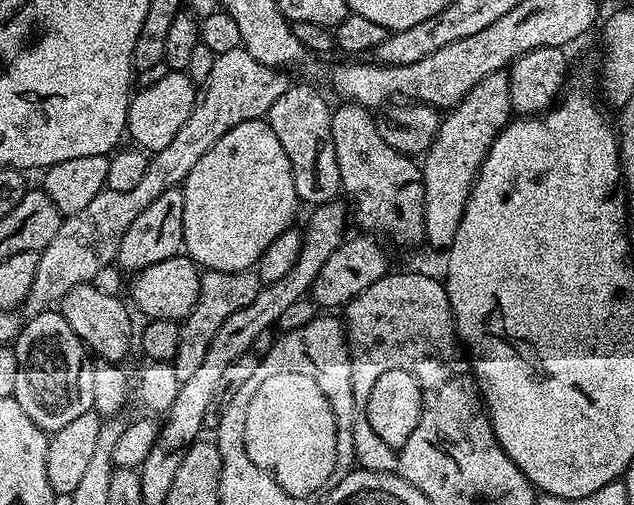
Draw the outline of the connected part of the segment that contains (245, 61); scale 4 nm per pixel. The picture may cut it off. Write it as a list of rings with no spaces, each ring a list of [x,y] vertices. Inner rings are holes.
[[[244,48],[216,55],[211,64],[211,73],[205,82],[200,83],[195,108],[191,108],[191,116],[187,116],[187,124],[179,128],[175,140],[171,140],[167,148],[156,151],[149,158],[147,172],[143,172],[139,184],[135,184],[135,188],[130,188],[128,192],[115,192],[108,188],[101,190],[99,196],[95,196],[95,200],[87,204],[87,208],[68,215],[62,221],[59,232],[55,232],[55,240],[51,240],[51,244],[47,244],[47,248],[40,251],[39,268],[35,268],[35,280],[31,283],[31,292],[23,307],[24,313],[27,312],[26,315],[29,316],[42,314],[47,308],[60,303],[61,298],[67,296],[67,292],[71,292],[71,288],[84,282],[92,283],[96,274],[103,273],[109,265],[112,267],[127,228],[135,224],[135,216],[139,216],[139,212],[143,212],[143,208],[151,205],[156,198],[163,196],[163,192],[178,189],[191,172],[191,168],[199,164],[199,156],[203,156],[203,152],[207,152],[207,148],[211,148],[211,144],[215,144],[219,136],[231,132],[235,124],[243,124],[247,120],[256,118],[264,119],[268,115],[271,104],[275,104],[275,100],[279,100],[279,96],[283,96],[283,92],[287,92],[291,84],[291,78],[288,78],[285,73],[284,69],[255,60],[255,56],[251,56]]]

